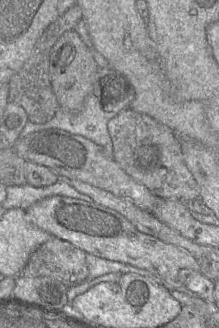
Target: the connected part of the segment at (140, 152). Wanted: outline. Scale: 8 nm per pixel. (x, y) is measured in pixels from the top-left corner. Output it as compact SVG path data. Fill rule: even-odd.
M130 109L120 111L108 122L113 159L122 170L151 193L164 200L189 203L200 199L200 187L185 164L181 139L168 126Z

